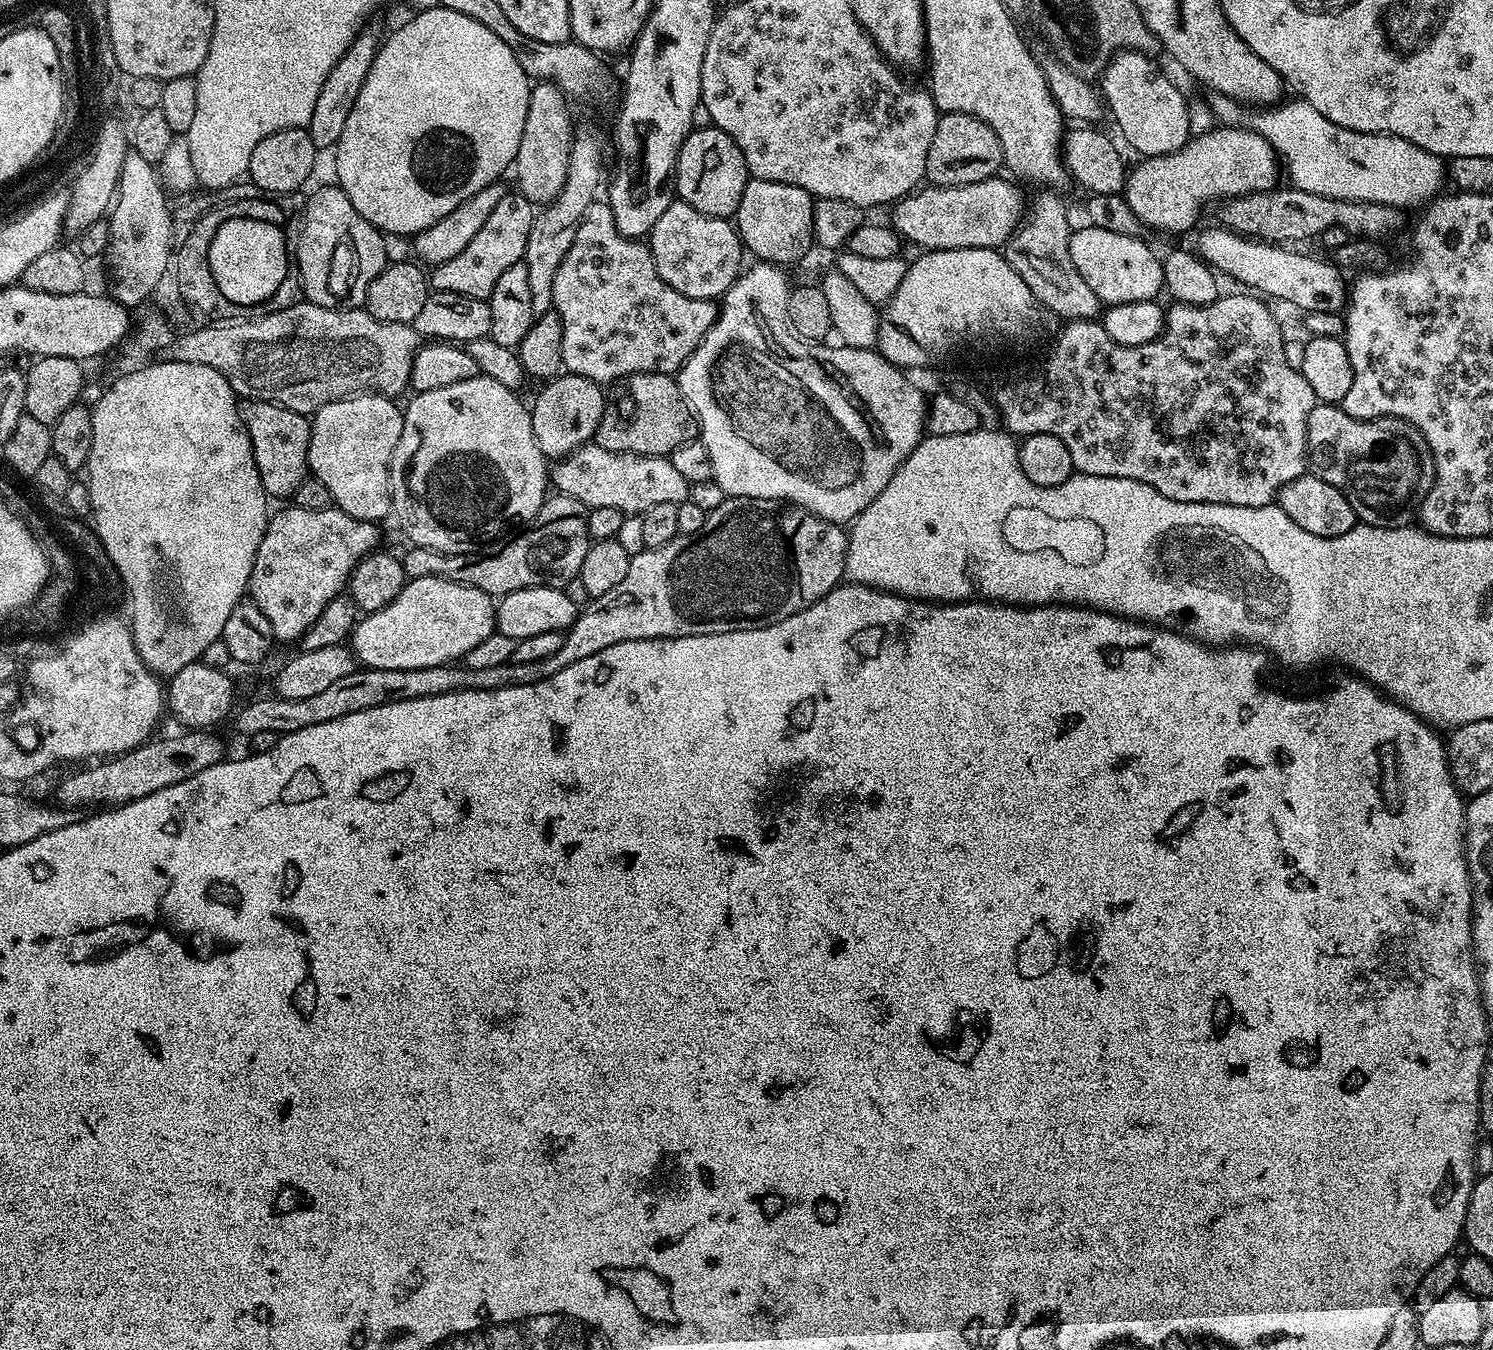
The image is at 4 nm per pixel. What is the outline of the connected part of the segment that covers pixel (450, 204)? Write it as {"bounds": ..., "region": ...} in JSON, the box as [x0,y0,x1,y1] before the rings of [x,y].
{"bounds":[334,8,530,237],"region":[[[431,8],[425,12],[417,12],[389,40],[385,39],[376,49],[376,57],[362,82],[362,90],[358,90],[358,98],[354,101],[354,110],[350,110],[350,118],[346,118],[346,127],[342,129],[342,138],[338,138],[334,155],[336,155],[336,176],[338,187],[354,202],[354,210],[366,218],[383,233],[415,237],[416,233],[434,226],[440,218],[446,218],[450,210],[454,210],[466,198],[478,194],[486,186],[497,183],[504,171],[511,169],[516,162],[518,142],[522,142],[522,126],[526,126],[526,110],[530,102],[530,78],[522,70],[518,58],[506,46],[498,34],[494,34],[482,22],[474,22],[466,14],[458,14],[458,10],[449,8]]]}

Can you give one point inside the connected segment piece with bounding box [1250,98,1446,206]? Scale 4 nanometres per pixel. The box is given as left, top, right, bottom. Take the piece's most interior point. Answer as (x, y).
(1320, 157)

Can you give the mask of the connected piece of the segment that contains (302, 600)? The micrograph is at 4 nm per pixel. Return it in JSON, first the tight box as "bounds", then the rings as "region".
{"bounds":[247,506,380,641],"region":[[[289,506],[285,512],[280,512],[277,516],[275,513],[269,519],[268,529],[264,531],[258,554],[254,558],[247,595],[258,606],[258,610],[266,614],[266,622],[270,622],[270,630],[277,641],[299,641],[326,605],[347,589],[348,580],[360,559],[377,551],[379,544],[376,543],[380,540],[380,532],[376,528],[379,527],[375,523],[354,518],[335,506],[322,510],[302,510]]]}

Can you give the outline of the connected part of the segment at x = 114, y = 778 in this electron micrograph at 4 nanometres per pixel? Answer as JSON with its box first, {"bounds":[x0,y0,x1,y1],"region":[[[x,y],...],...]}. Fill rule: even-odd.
{"bounds":[55,730,226,810],"region":[[[188,730],[183,734],[185,736],[168,736],[165,740],[152,738],[141,744],[139,748],[132,748],[129,752],[117,754],[111,758],[101,759],[91,766],[81,767],[84,768],[81,772],[76,772],[73,776],[66,777],[65,780],[57,786],[57,798],[55,797],[55,799],[59,801],[63,807],[73,810],[80,810],[83,804],[100,804],[96,806],[119,806],[121,804],[128,804],[132,800],[146,798],[158,790],[166,790],[178,782],[186,782],[186,778],[190,778],[210,766],[219,764],[221,760],[225,759],[226,752],[224,752],[224,744],[215,736],[217,734],[215,731]]]}

